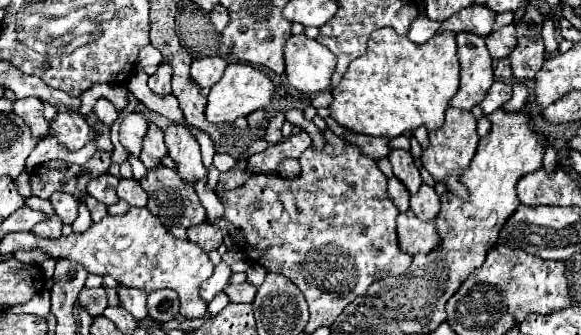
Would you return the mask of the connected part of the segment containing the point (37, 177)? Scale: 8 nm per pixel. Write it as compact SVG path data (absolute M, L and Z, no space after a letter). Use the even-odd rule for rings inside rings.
M97 151L85 165L53 165L53 161L41 163L35 167L31 175L31 193L39 199L49 199L51 193L61 191L69 193L77 199L77 203L83 203L83 197L87 195L87 183L99 175L103 175L111 165L111 153Z

